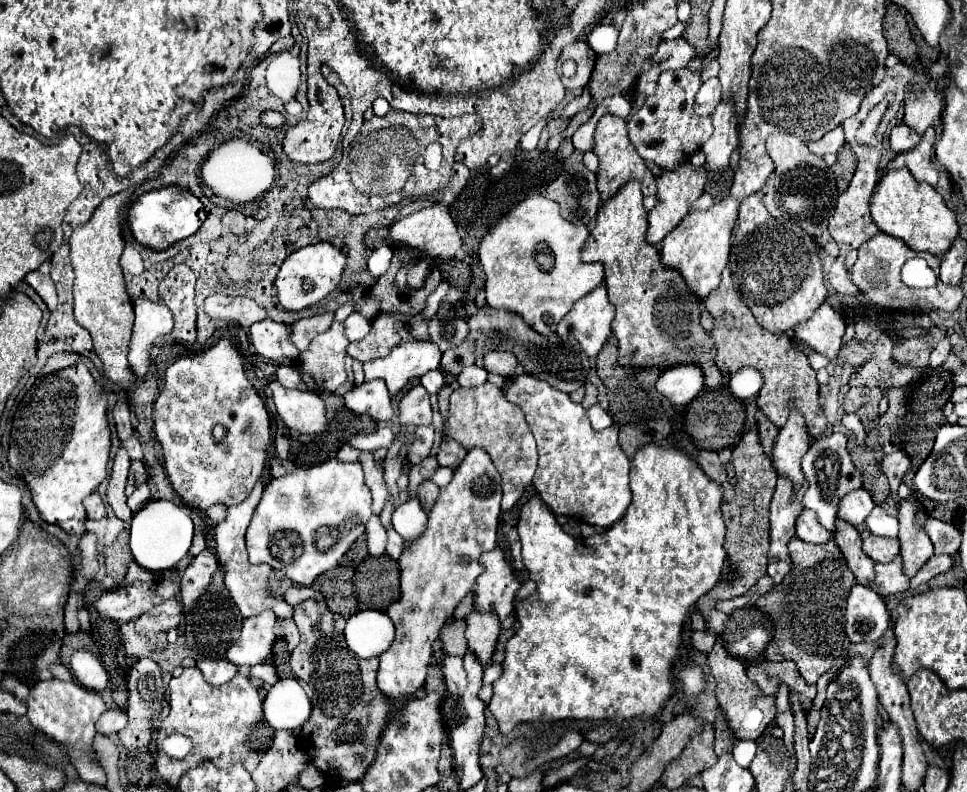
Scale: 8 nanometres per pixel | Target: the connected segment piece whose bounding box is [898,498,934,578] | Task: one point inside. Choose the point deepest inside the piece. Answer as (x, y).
(917, 549)

